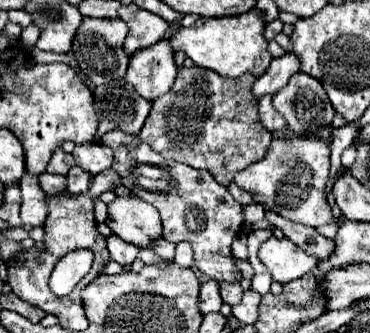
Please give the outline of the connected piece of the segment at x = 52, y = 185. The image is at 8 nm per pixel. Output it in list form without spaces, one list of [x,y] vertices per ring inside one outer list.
[[[42,173],[38,177],[38,183],[42,187],[44,193],[62,193],[66,189],[66,177],[64,175],[50,175],[50,173]]]

